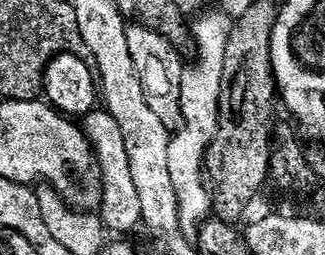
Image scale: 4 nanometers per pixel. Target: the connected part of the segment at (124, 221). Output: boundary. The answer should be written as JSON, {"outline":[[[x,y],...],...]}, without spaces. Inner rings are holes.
{"outline":[[[94,109],[93,113],[84,115],[83,129],[97,154],[97,163],[101,169],[101,205],[99,213],[105,223],[106,231],[117,233],[117,236],[129,236],[136,226],[142,225],[139,192],[131,177],[131,160],[127,160],[127,144],[119,124],[104,109]]]}

